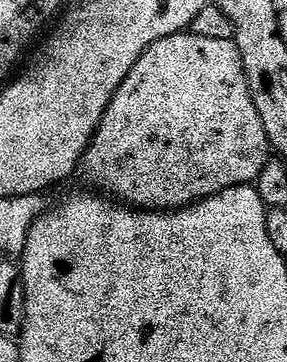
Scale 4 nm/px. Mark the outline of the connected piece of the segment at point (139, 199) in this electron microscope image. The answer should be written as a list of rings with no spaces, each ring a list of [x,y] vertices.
[[[186,31],[159,39],[131,67],[131,75],[123,79],[103,115],[79,173],[85,176],[89,184],[86,186],[104,191],[130,207],[172,211],[213,197],[224,189],[253,185],[270,159],[269,136],[263,131],[259,111],[255,111],[237,42],[203,39],[203,35]]]

